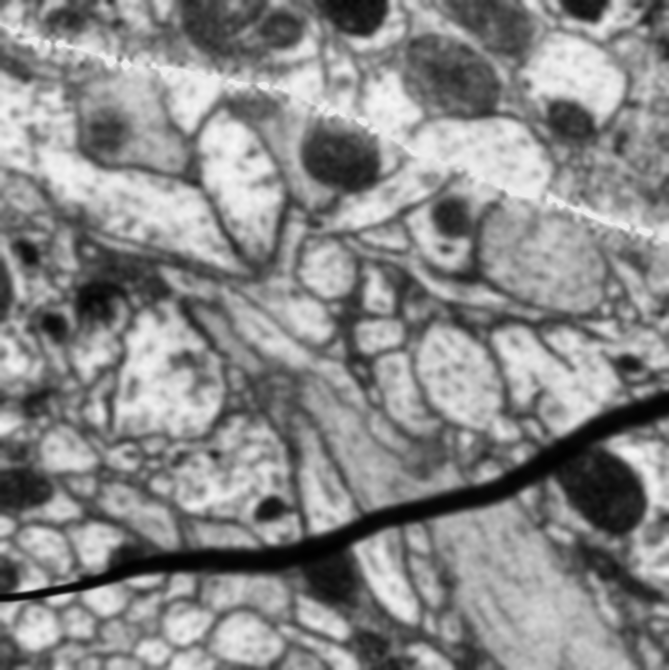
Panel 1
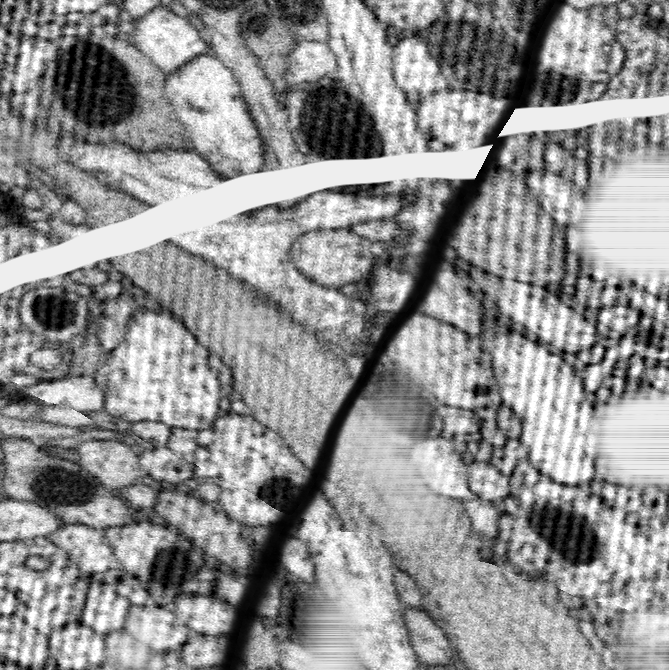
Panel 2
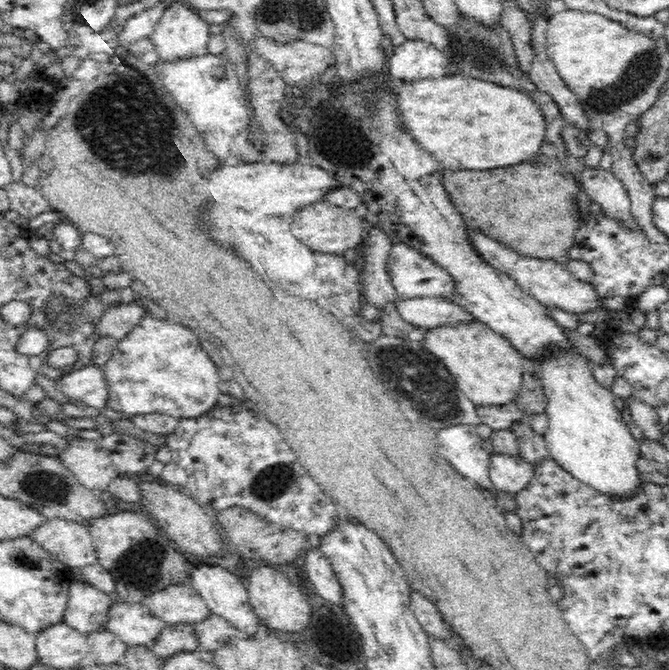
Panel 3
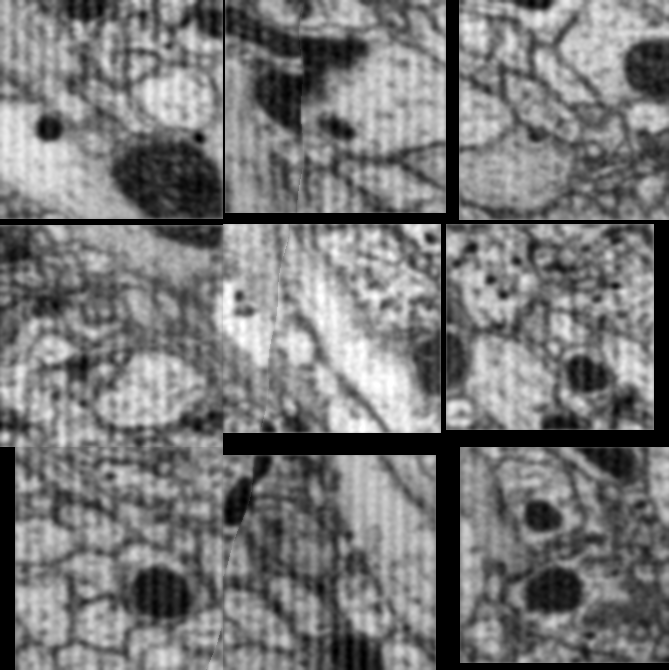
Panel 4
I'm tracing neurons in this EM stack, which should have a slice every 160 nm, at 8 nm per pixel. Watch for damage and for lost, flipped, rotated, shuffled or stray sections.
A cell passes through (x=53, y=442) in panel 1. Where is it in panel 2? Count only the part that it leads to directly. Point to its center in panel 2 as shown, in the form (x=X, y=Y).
(x=113, y=463)

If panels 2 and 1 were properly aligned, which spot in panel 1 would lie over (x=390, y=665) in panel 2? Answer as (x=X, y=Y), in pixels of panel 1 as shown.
(x=411, y=636)

